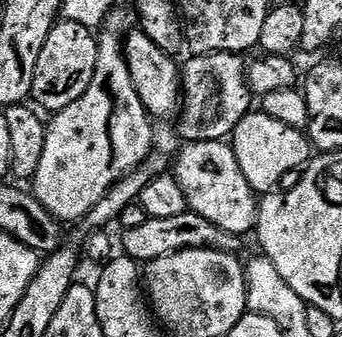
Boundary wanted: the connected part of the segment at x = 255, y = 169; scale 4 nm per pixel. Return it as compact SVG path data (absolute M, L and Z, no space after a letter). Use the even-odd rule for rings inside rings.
M251 111L246 114L244 119L240 119L240 123L234 128L232 134L232 144L236 155L236 163L240 163L240 171L244 171L244 179L248 179L248 183L254 188L254 192L259 195L265 195L277 190L281 186L278 184L289 173L295 172L294 174L297 174L312 157L312 146L303 130L288 127L286 124L272 119L267 113L261 111Z

